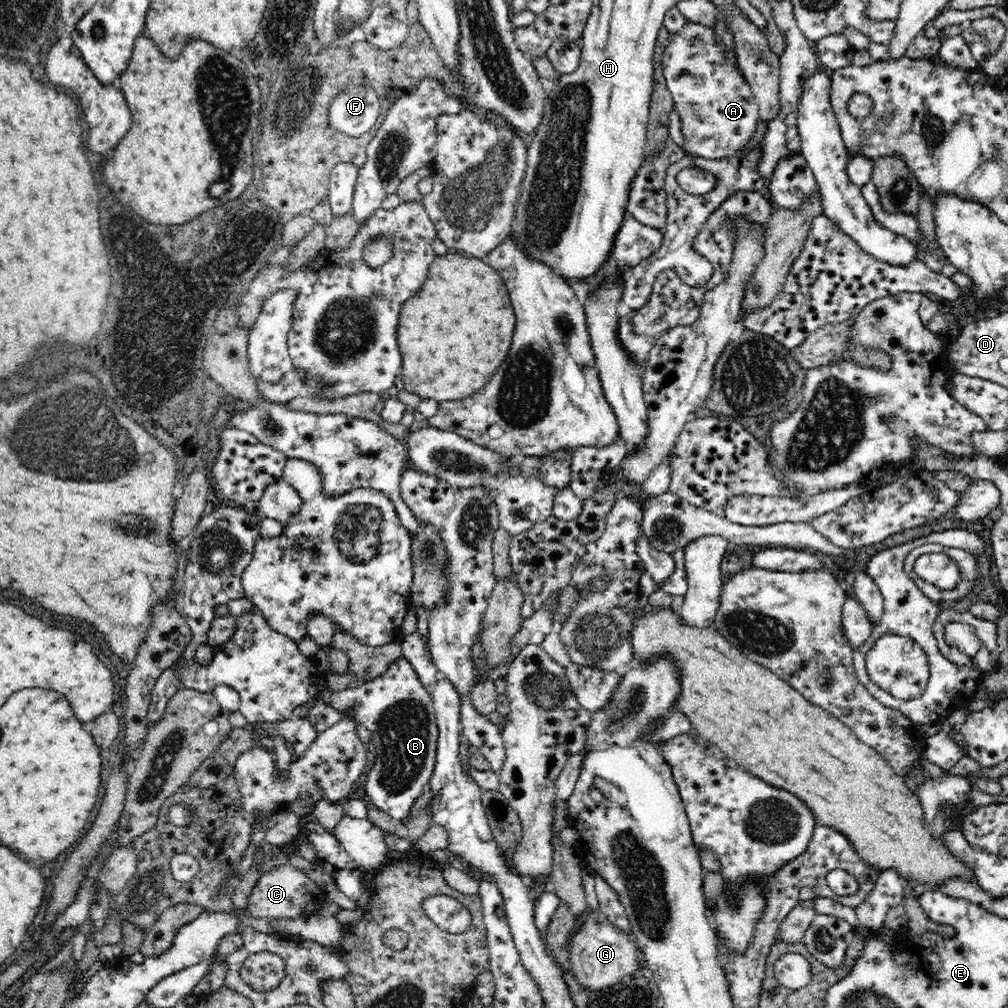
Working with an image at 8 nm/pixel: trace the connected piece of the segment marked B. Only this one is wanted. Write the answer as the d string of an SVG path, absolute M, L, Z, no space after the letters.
M402 656L391 662L386 672L377 676L374 680L338 692L324 688L321 690L319 698L338 712L351 714L354 720L357 720L359 724L364 724L370 730L371 742L374 743L375 752L372 755L373 766L368 772L366 784L363 788L374 807L386 812L396 820L406 822L410 818L412 804L426 790L428 780L434 772L439 734L431 693L420 682L413 666L406 657Z

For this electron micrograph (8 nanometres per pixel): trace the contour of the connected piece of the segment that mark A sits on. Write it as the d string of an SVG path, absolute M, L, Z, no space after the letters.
M686 22L679 32L671 34L661 60L670 96L680 116L683 149L687 154L709 161L734 159L754 136L760 118L752 89L743 78L740 69L736 69L732 64L724 64L723 53L719 51L716 49L716 39L709 24Z

